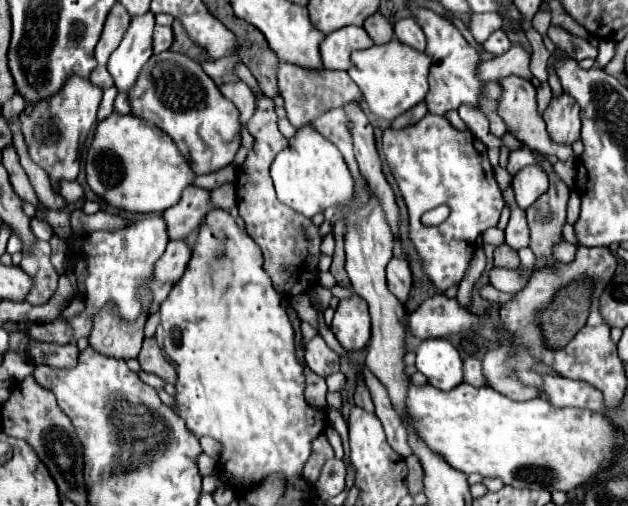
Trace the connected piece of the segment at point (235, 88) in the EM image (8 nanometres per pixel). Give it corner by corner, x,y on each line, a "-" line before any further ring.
239,80
239,82
231,82
231,84
221,84
219,90
221,90
221,94
225,98
229,98
237,106
237,110
241,114
239,116
241,118
241,124
245,126
245,122
251,120
251,116
255,112
255,96
249,90
249,86

